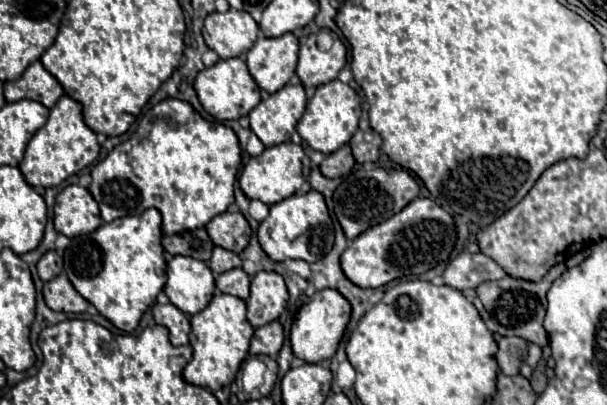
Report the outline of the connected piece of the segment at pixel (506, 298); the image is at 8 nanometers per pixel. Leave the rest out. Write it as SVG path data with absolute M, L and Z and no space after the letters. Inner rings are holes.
M560 263L556 267L552 267L546 277L538 283L532 281L520 281L514 277L504 277L500 281L486 281L482 283L476 291L480 301L484 303L486 311L506 329L506 331L498 331L502 335L518 335L524 337L530 343L536 343L540 347L548 345L548 333L544 329L544 315L546 315L546 293L550 289L550 285L564 273L566 265Z

